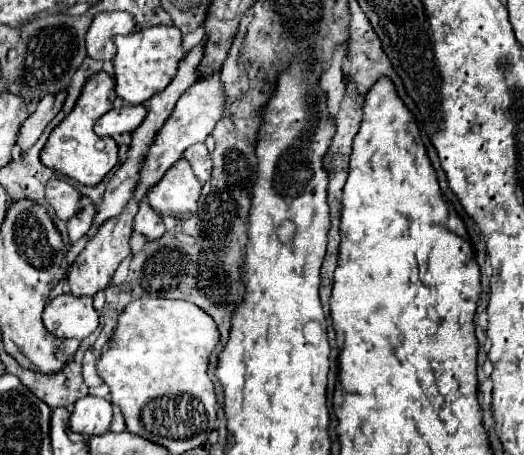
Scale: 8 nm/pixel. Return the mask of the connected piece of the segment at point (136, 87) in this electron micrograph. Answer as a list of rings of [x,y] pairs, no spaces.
[[[157,25],[129,35],[115,37],[117,55],[115,55],[115,91],[121,99],[131,105],[141,105],[149,101],[155,93],[163,91],[177,73],[183,53],[183,35],[175,25]]]

